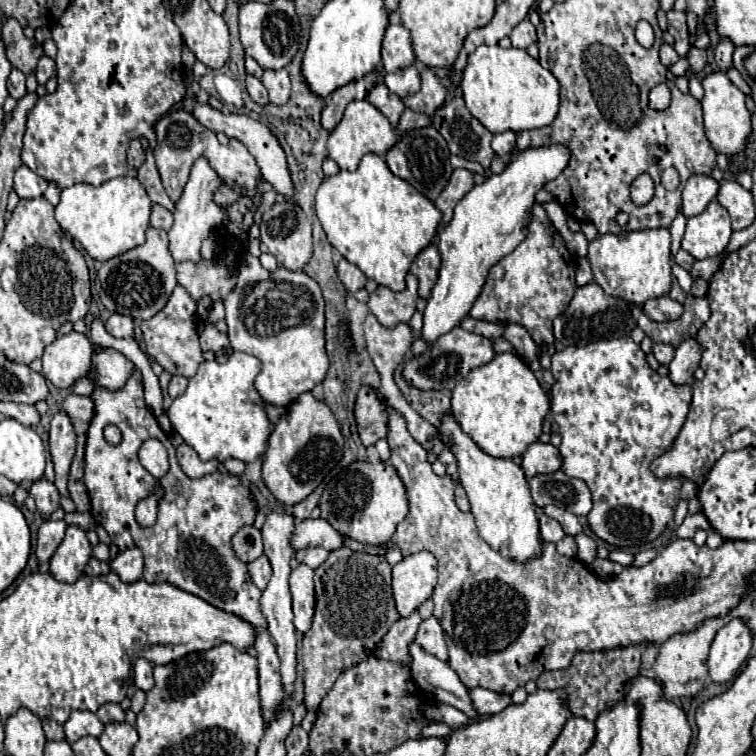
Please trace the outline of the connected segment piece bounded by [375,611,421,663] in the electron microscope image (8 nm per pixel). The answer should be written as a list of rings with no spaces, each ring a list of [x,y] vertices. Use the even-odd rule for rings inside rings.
[[[413,611],[409,617],[403,617],[397,623],[393,623],[391,629],[387,631],[387,635],[377,645],[375,655],[383,657],[383,659],[389,659],[389,661],[409,663],[407,645],[415,639],[419,623],[421,623],[419,611]]]

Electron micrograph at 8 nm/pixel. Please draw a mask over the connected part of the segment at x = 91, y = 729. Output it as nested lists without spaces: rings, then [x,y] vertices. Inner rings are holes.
[[[73,711],[71,717],[67,719],[67,723],[63,725],[65,729],[65,739],[69,743],[75,743],[81,737],[99,737],[103,731],[103,723],[99,721],[99,717],[91,711]]]

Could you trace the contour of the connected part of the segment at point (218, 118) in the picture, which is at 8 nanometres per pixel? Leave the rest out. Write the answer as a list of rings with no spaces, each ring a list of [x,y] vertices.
[[[197,105],[193,109],[193,115],[197,117],[197,121],[201,125],[205,125],[207,129],[211,131],[223,131],[227,137],[233,137],[237,141],[241,141],[249,153],[255,157],[257,161],[257,167],[261,169],[261,175],[267,183],[273,185],[273,189],[283,195],[285,199],[293,199],[293,193],[295,193],[295,187],[293,187],[293,181],[291,181],[291,175],[289,175],[289,167],[287,167],[287,157],[285,157],[285,151],[283,147],[279,145],[277,137],[271,133],[271,129],[267,125],[263,125],[261,121],[255,121],[247,115],[235,115],[235,113],[221,113],[217,109],[213,109],[211,105]]]

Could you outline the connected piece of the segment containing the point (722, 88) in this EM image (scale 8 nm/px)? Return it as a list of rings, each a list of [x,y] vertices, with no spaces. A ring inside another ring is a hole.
[[[725,71],[711,73],[703,79],[705,97],[701,101],[703,105],[703,119],[705,119],[705,133],[711,141],[713,149],[725,155],[735,155],[745,147],[745,139],[751,131],[751,113],[745,107],[745,95],[729,81]]]

